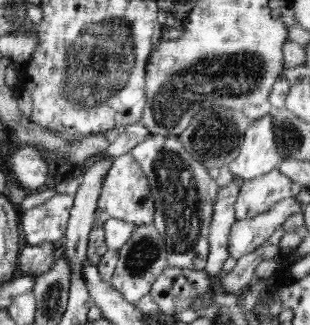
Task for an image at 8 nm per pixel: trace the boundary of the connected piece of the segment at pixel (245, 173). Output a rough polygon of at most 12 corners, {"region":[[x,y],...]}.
{"region":[[270,112],[250,122],[233,176],[251,181],[278,168]]}

